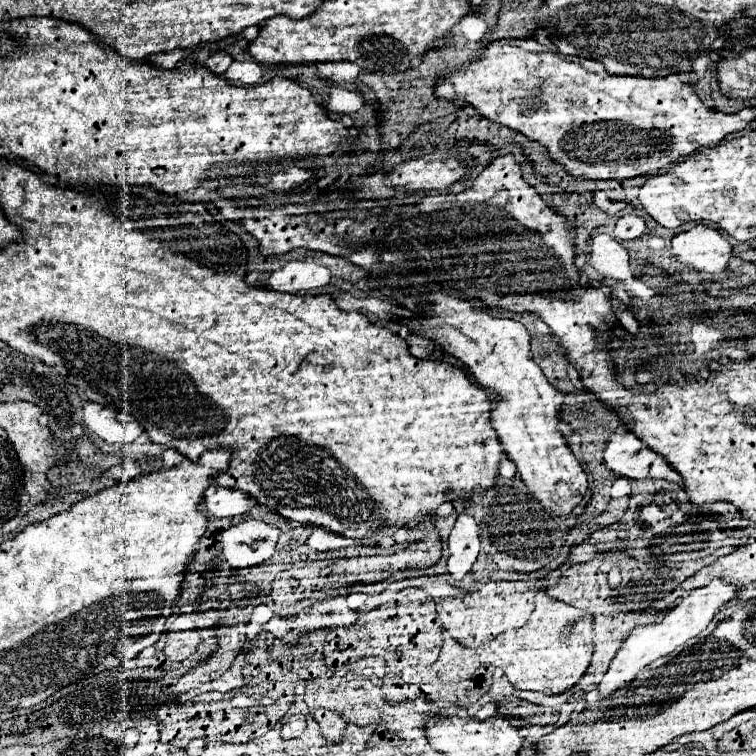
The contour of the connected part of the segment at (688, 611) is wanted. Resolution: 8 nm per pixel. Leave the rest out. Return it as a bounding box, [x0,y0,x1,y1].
[597,579,739,699]

